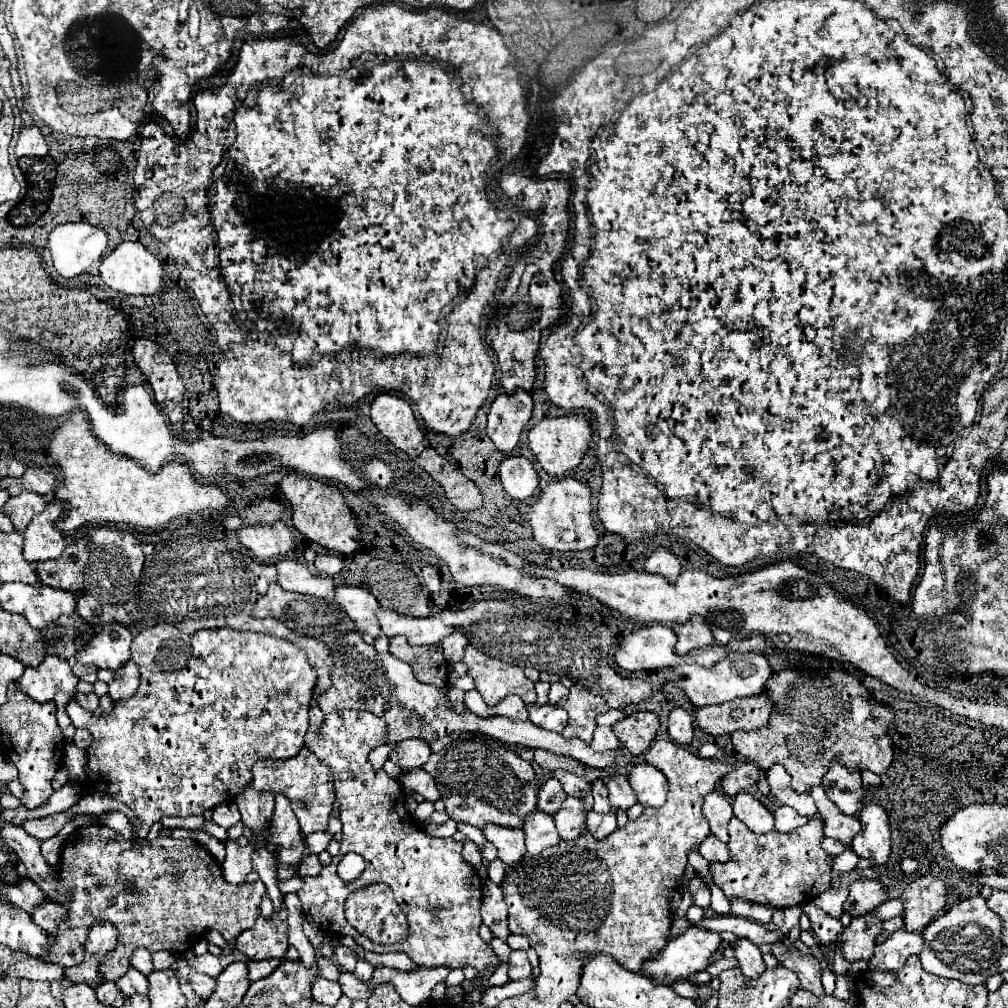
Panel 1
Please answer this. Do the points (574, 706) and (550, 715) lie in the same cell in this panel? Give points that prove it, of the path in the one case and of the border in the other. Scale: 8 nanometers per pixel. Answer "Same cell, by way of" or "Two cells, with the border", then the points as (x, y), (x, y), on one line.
Two cells, with the border (556, 704), (557, 707), (562, 707), (562, 709), (564, 709), (564, 711), (568, 713), (568, 722), (566, 728), (562, 731), (562, 734)

